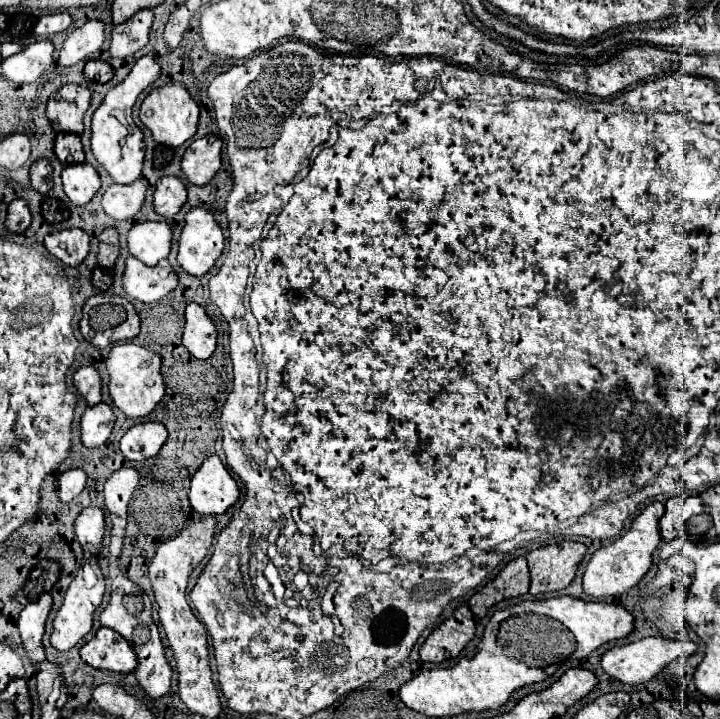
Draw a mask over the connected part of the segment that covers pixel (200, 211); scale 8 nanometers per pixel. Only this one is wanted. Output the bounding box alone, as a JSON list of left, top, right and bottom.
[179,208,223,276]

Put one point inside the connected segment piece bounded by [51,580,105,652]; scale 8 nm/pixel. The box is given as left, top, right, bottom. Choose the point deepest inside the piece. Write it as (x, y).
(74, 619)

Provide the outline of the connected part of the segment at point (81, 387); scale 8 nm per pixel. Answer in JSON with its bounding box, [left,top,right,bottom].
[73,366,101,406]

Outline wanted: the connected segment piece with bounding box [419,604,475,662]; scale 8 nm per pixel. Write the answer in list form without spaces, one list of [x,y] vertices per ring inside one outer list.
[[[461,604],[453,616],[449,616],[437,630],[433,630],[425,638],[419,654],[427,662],[455,658],[473,636],[475,636],[473,614],[467,604]]]

